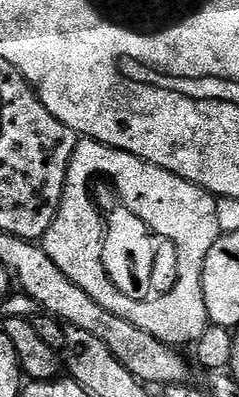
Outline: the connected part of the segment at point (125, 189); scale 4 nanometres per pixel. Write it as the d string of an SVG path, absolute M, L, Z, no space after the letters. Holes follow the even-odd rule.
M81 138L77 142L66 173L62 205L54 217L54 225L50 225L50 229L44 234L42 246L44 252L50 257L50 261L54 261L54 265L58 265L58 269L62 269L62 273L66 273L66 277L70 277L70 281L74 281L74 285L78 285L78 289L82 289L82 293L86 293L86 297L98 301L98 305L102 305L102 309L106 309L109 313L114 313L114 317L122 317L122 321L130 321L135 327L150 333L163 343L194 345L210 325L206 313L206 301L202 293L202 269L206 265L206 253L210 253L210 249L214 249L216 240L222 234L218 225L216 201L217 196L210 194L209 191L203 191L198 185L194 185L158 165L150 165L130 153L119 151L105 143ZM95 175L105 175L116 186L116 191L120 194L119 202L128 207L130 213L142 217L142 221L146 221L146 225L151 229L153 235L161 240L169 239L176 246L176 259L180 262L180 280L161 299L159 297L131 299L126 297L126 293L122 293L116 288L114 281L110 281L110 277L106 273L106 265L102 261L106 223L102 218L102 211L100 215L99 209L92 204L92 199L88 196L88 182Z

